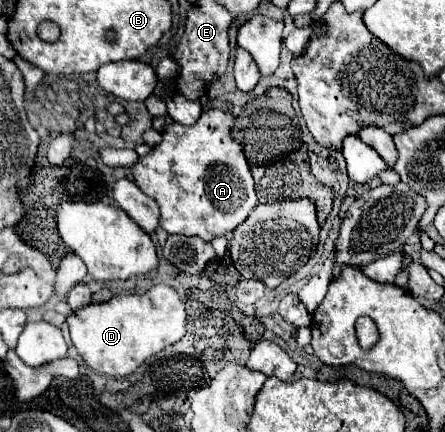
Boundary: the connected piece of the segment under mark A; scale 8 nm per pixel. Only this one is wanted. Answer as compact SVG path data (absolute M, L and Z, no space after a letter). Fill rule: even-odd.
M204 110L194 126L166 124L162 142L132 166L134 184L160 206L160 226L168 234L198 236L212 242L246 220L258 204L252 172L244 150L230 136L234 116L222 110Z

